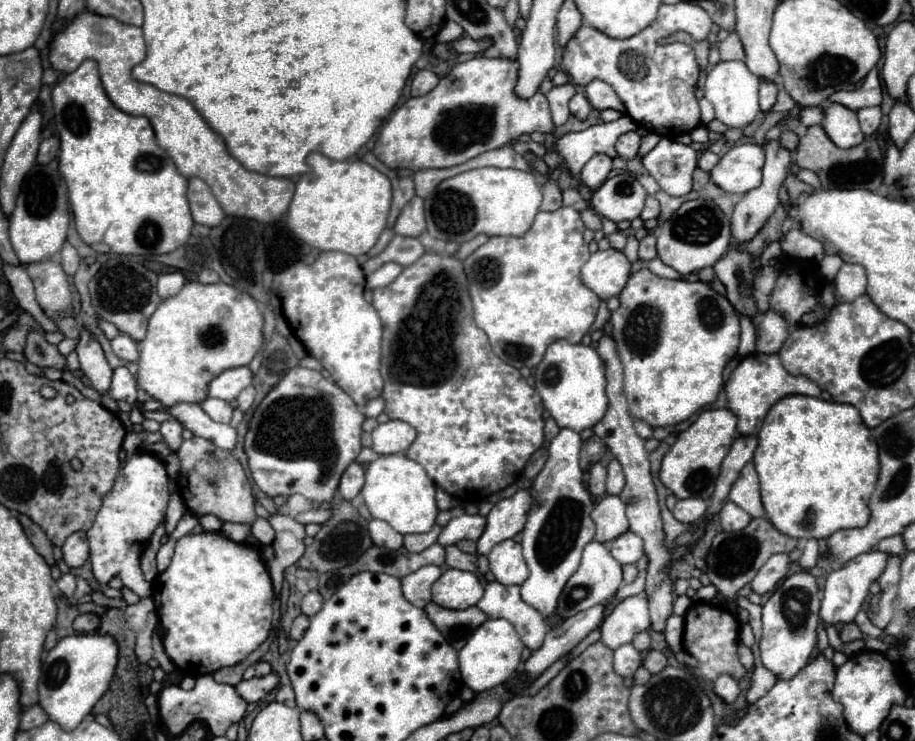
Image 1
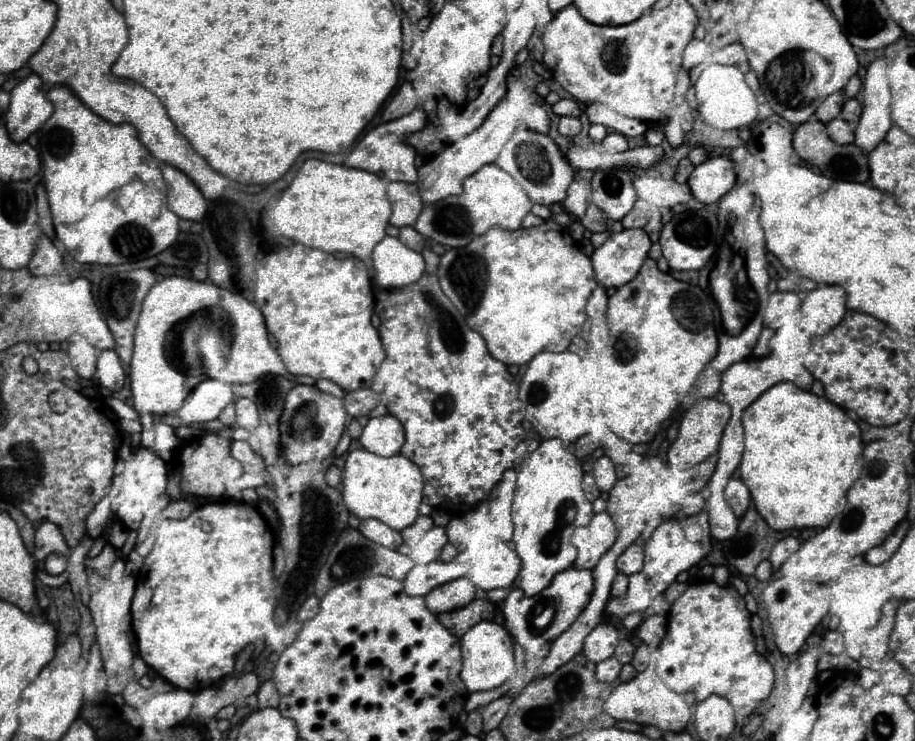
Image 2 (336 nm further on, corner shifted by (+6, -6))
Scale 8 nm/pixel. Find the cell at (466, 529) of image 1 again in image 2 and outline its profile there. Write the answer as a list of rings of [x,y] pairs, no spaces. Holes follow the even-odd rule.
[[[433,527],[425,533],[425,537],[411,549],[409,557],[415,563],[431,563],[439,559],[441,549],[447,545],[447,531],[445,527]]]

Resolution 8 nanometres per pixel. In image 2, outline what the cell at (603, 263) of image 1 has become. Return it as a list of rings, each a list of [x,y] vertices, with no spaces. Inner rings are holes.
[[[623,229],[591,255],[595,279],[605,289],[617,289],[629,283],[641,269],[651,241],[643,229]]]

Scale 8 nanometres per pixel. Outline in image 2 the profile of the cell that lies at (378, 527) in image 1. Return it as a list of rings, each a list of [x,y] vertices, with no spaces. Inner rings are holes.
[[[365,519],[365,521],[361,521],[359,531],[361,531],[367,539],[371,539],[371,541],[383,545],[383,547],[389,547],[389,549],[397,549],[397,547],[403,543],[399,531],[387,527],[385,523],[381,523],[381,521],[377,521],[377,519]]]

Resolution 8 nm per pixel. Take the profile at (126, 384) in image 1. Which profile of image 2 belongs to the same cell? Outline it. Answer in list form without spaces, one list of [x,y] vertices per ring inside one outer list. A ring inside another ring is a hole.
[[[103,351],[97,359],[97,379],[109,391],[119,391],[125,383],[125,371],[115,351]]]

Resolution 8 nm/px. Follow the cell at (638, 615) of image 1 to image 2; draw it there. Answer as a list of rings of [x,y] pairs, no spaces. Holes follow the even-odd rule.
[[[599,623],[587,637],[585,637],[585,649],[583,653],[587,659],[599,663],[609,659],[615,653],[615,647],[619,643],[619,633],[611,623]]]

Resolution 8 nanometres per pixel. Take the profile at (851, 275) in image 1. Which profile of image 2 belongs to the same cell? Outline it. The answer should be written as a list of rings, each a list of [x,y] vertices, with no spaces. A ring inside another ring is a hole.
[[[819,285],[817,289],[809,291],[801,309],[801,331],[807,337],[827,333],[843,319],[847,311],[845,301],[845,289],[837,285]]]

